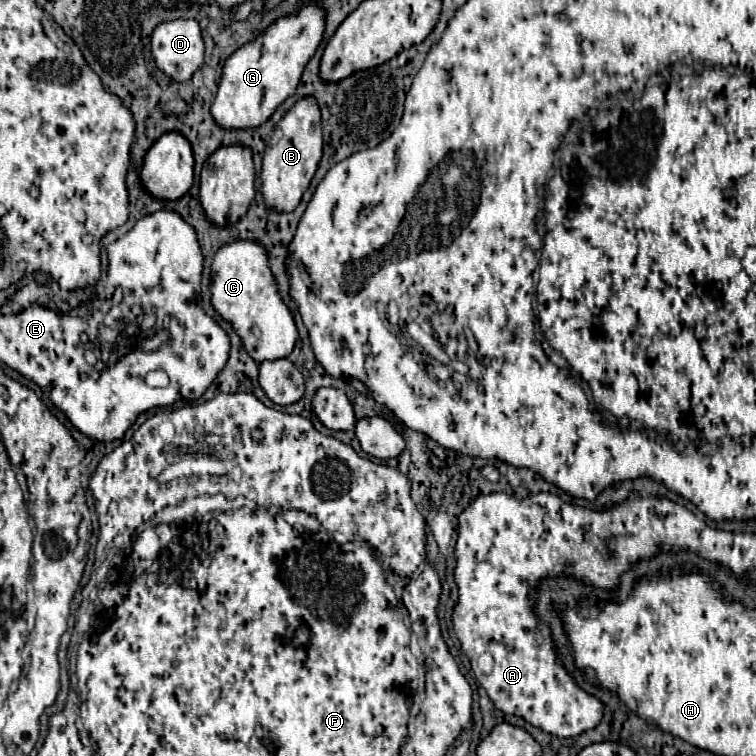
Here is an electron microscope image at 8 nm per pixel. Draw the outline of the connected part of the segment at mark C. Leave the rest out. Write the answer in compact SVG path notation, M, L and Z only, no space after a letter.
M238 239L218 249L212 263L212 305L234 325L246 351L256 363L282 359L292 353L298 341L298 329L292 323L294 317L290 309L278 293L278 285L274 283L274 275L268 267L268 251L256 239Z

